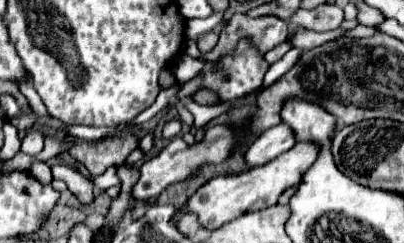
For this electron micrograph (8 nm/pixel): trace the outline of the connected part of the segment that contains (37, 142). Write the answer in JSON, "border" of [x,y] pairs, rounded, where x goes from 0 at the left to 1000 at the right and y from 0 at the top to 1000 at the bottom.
{"border":[[[74,539],[54,572],[50,617],[64,634],[94,638],[109,601],[109,556],[97,539]]]}

